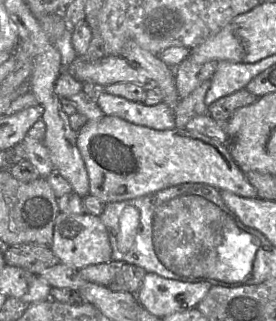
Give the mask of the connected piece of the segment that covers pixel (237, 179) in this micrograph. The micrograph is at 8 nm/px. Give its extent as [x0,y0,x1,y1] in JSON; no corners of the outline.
[77,115,257,204]

